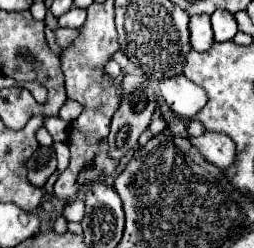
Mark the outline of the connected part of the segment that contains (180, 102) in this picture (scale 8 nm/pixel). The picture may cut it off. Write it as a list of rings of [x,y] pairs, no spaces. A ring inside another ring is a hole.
[[[184,75],[162,79],[158,87],[160,87],[160,95],[170,105],[170,109],[176,115],[182,115],[186,119],[198,113],[202,105],[206,105],[206,99],[208,99],[206,91],[198,87],[196,83],[190,83],[190,79],[186,79]]]

